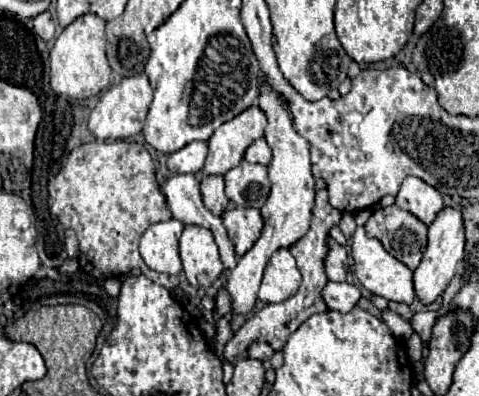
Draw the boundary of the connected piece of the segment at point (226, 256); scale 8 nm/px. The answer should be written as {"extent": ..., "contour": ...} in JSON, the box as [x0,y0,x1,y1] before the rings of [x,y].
{"extent":[161,174,239,270],"contour":[[[193,174],[171,176],[161,184],[161,192],[167,200],[167,206],[173,214],[173,218],[183,222],[183,224],[195,224],[195,226],[209,228],[215,236],[217,246],[219,246],[223,268],[225,270],[235,268],[237,262],[239,262],[239,258],[235,256],[235,246],[227,238],[227,230],[223,228],[221,218],[213,216],[203,206],[197,176],[193,176]]]}

